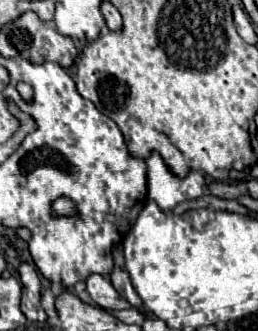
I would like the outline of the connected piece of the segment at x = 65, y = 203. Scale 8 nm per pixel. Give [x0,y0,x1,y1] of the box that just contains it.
[52,198,76,218]

